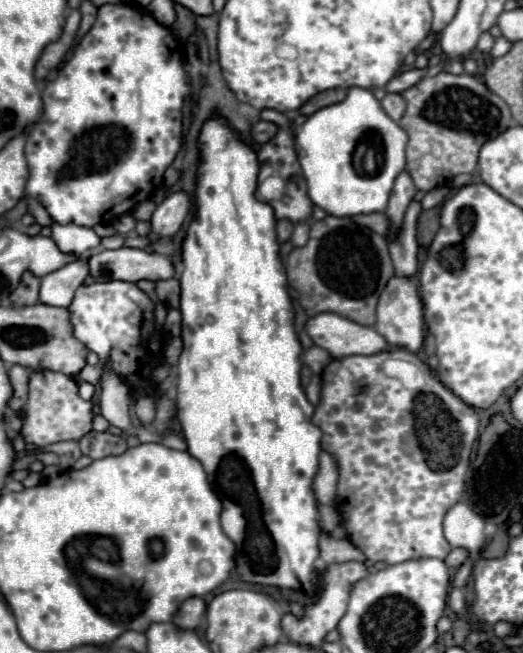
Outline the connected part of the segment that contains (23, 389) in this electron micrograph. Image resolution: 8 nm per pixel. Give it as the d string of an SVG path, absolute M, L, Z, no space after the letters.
M10 366L8 370L8 378L10 378L10 384L12 384L12 398L8 400L8 408L18 412L24 404L26 404L26 396L28 396L28 368L22 368L22 366Z

